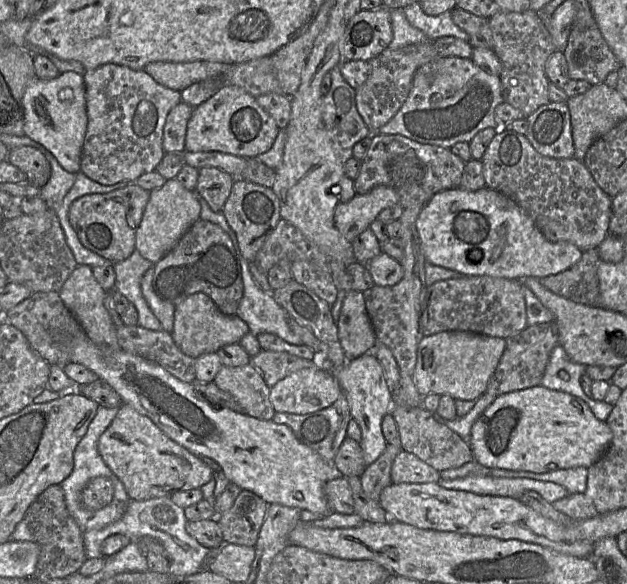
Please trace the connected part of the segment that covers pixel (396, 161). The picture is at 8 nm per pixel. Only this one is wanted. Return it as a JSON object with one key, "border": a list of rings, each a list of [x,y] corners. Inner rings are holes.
{"border":[[[371,134],[371,145],[361,160],[359,174],[353,180],[356,194],[366,194],[379,185],[395,190],[405,209],[425,205],[436,193],[460,185],[466,162],[449,148],[422,144],[399,134]]]}

